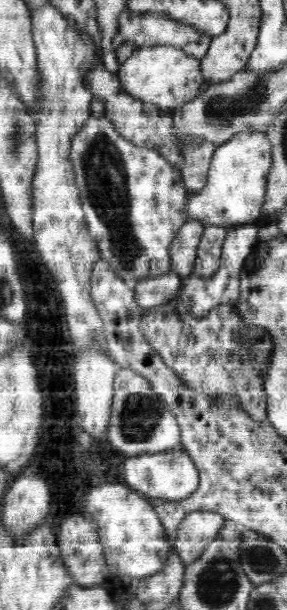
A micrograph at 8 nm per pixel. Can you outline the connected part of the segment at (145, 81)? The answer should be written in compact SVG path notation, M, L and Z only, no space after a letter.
M172 45L139 47L116 73L124 90L158 110L173 110L191 101L203 82L202 60Z

